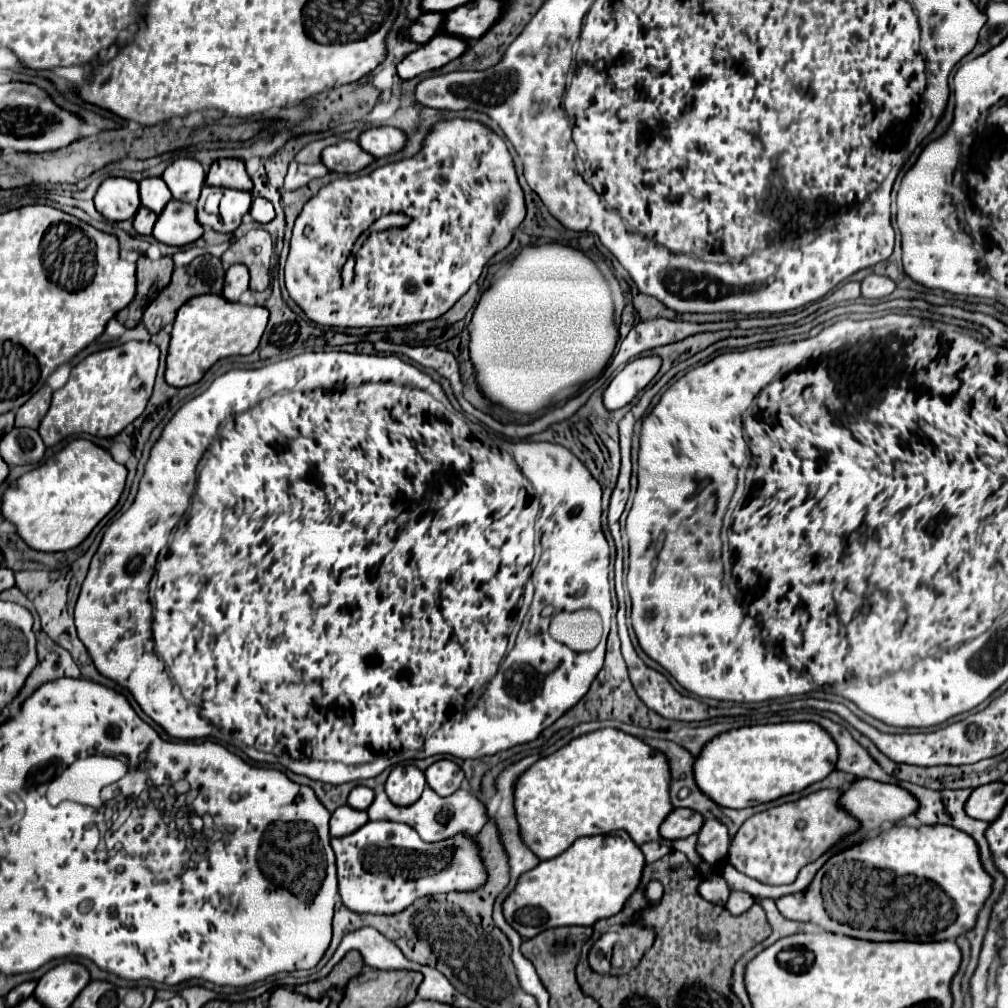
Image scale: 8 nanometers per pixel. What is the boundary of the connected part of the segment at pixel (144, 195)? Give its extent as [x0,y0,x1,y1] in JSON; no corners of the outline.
[140,178,172,214]

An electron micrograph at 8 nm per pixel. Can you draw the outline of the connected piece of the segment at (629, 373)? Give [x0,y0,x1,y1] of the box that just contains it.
[604,356,662,410]

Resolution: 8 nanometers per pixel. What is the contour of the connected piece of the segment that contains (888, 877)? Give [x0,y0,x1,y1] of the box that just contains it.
[776,824,992,942]

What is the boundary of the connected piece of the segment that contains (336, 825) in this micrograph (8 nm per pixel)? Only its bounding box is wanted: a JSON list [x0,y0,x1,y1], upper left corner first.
[330,806,368,836]

